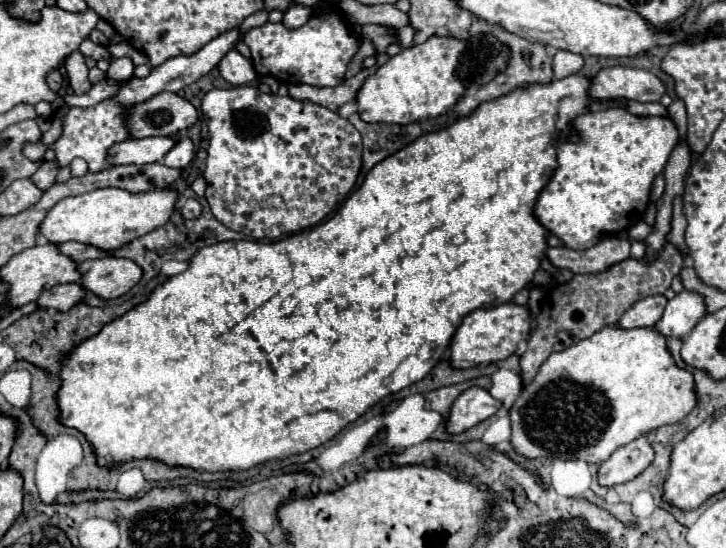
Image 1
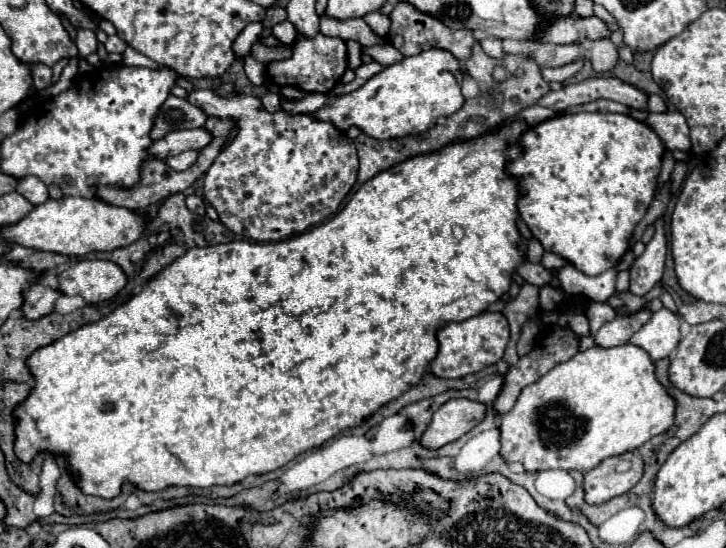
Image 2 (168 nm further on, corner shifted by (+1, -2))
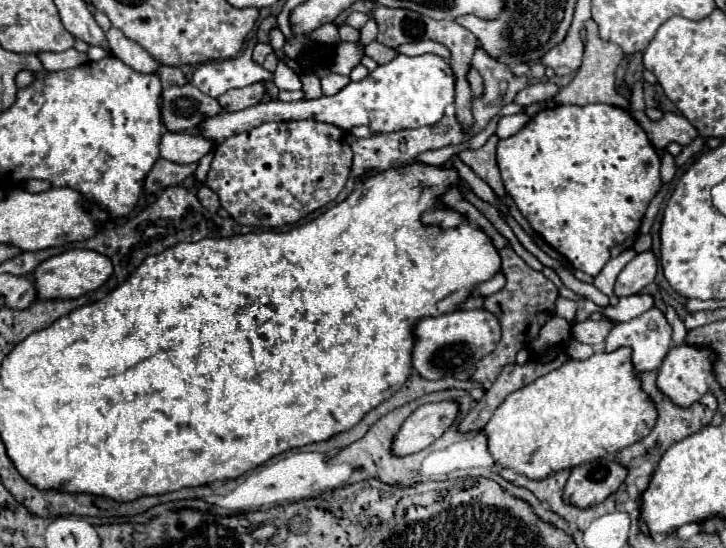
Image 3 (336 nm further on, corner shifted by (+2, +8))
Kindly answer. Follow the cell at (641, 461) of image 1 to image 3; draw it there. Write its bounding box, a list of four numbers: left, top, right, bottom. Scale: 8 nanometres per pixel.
[562,456,628,508]

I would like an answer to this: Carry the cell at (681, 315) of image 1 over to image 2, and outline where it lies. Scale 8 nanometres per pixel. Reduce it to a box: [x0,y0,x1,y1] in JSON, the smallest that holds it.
[629,308,681,360]

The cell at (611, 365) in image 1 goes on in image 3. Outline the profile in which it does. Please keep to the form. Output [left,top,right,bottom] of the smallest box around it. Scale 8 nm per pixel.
[484,348,656,480]

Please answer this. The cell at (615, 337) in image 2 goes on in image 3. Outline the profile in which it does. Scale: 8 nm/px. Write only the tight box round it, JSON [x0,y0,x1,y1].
[572,320,614,346]

